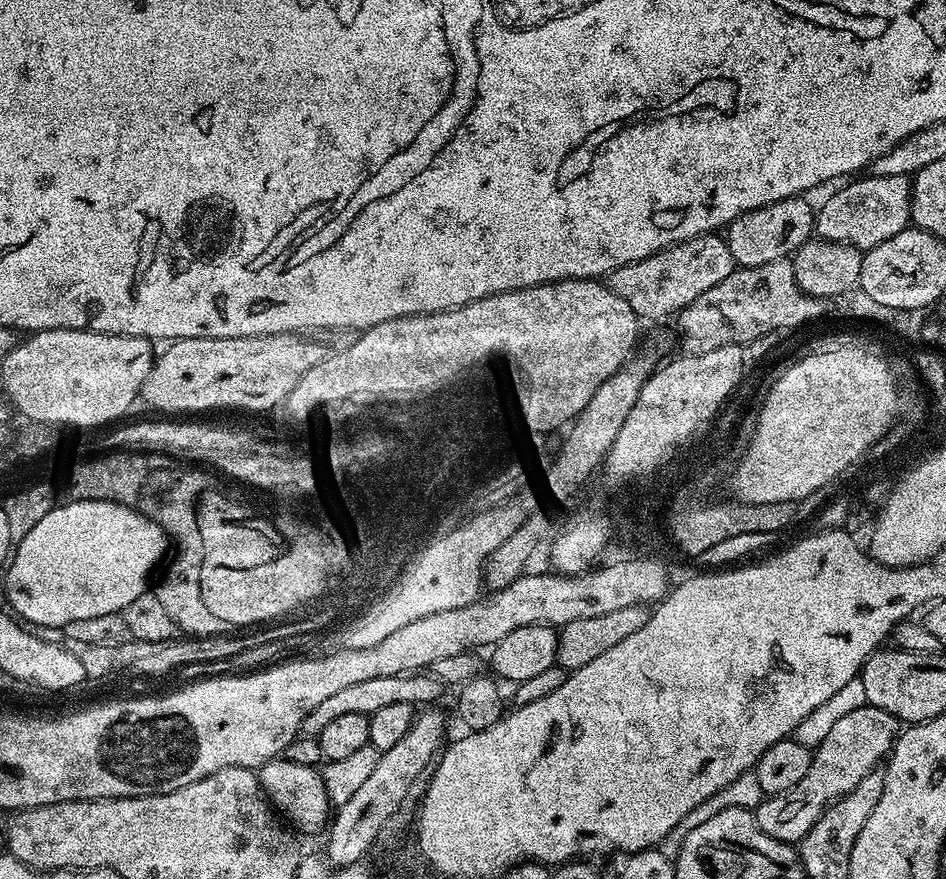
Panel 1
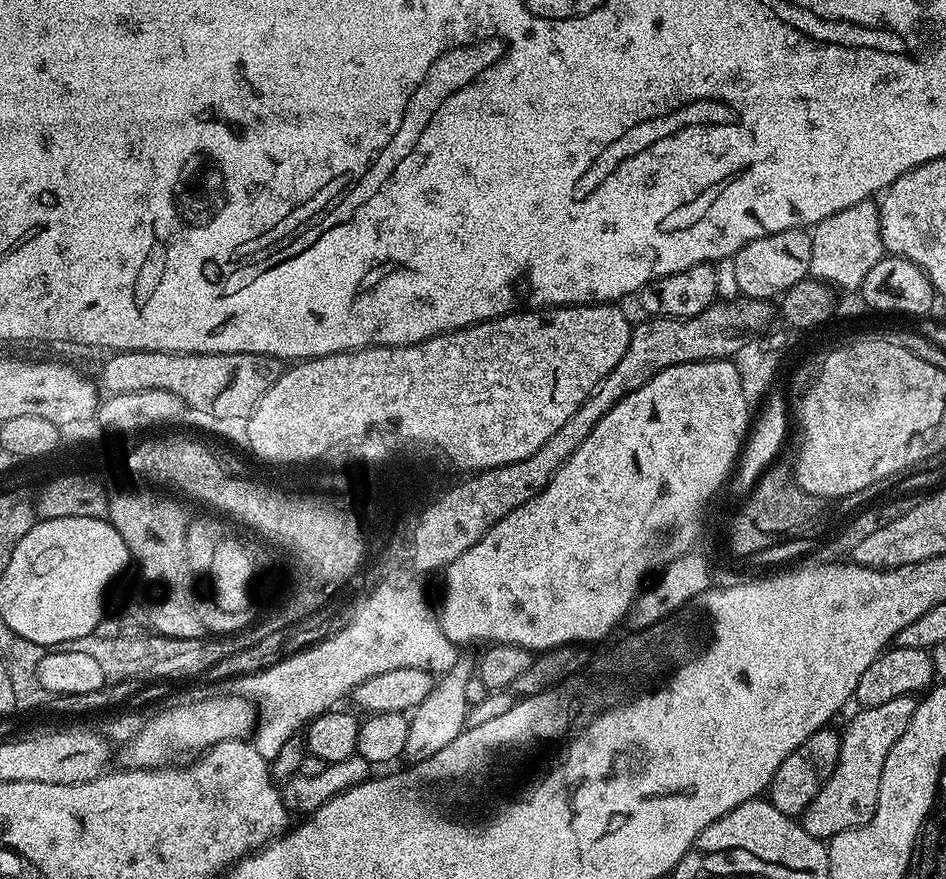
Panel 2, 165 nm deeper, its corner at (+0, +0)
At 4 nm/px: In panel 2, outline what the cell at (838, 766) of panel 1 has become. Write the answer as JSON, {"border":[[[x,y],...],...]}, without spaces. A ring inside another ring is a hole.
{"border":[[[915,695],[890,698],[890,702],[882,702],[882,706],[860,708],[857,716],[842,728],[836,768],[804,811],[802,823],[806,834],[827,842],[847,828],[861,828],[870,822],[878,806],[878,786],[882,782],[886,754],[890,754],[894,742],[906,734],[917,703]]]}

